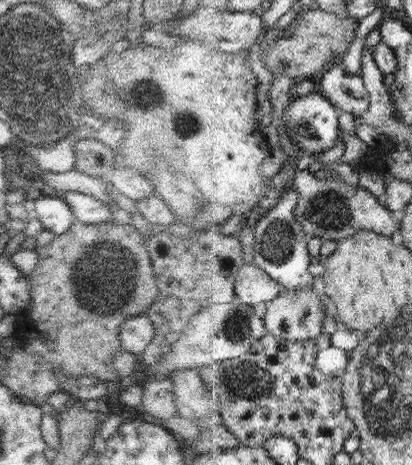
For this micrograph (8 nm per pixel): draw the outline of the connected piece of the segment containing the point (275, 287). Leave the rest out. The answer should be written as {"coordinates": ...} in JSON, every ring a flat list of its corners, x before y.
{"coordinates":[[252,259,240,271,237,282,238,301,252,307,276,300,282,293,283,286,274,280,266,270,260,268]]}

